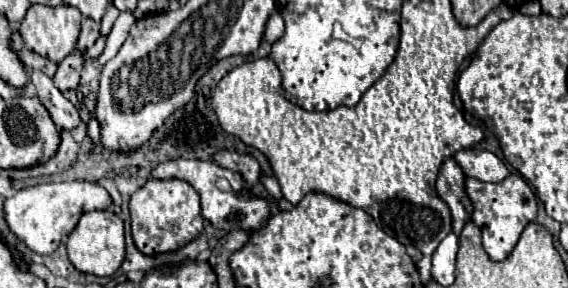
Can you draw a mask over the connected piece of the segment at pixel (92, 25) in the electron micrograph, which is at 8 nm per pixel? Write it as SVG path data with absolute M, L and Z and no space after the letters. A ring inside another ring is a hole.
M84 18L84 20L82 20L82 32L80 32L80 38L78 38L76 48L78 48L78 50L90 48L90 46L98 40L98 36L100 36L100 24L96 24L96 22L90 20L90 18Z

